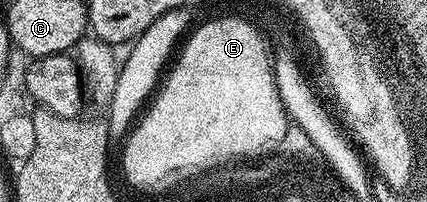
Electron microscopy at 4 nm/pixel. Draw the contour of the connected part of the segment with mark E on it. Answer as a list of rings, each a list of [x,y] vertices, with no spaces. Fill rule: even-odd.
[[[242,16],[214,18],[192,34],[185,39],[186,47],[174,71],[165,75],[160,89],[153,95],[150,111],[141,115],[142,126],[133,127],[134,142],[126,146],[127,183],[156,180],[160,172],[169,172],[173,166],[196,164],[209,172],[243,160],[258,160],[273,155],[286,135],[288,115],[274,82],[271,51],[257,27]]]

